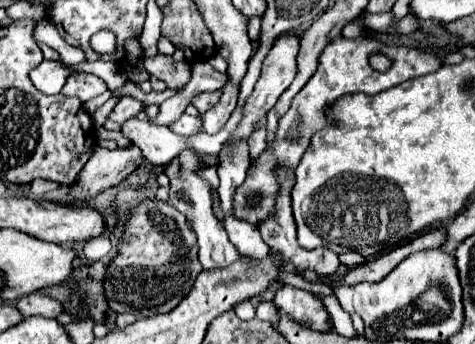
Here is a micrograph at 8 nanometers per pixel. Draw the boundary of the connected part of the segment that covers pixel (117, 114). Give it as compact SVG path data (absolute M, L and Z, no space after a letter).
M126 96L126 98L122 98L122 100L116 104L116 108L112 110L112 114L110 114L108 118L114 120L114 122L118 122L118 124L122 124L124 120L128 120L128 118L132 118L132 116L138 116L144 108L146 108L144 102L132 98L132 96Z

